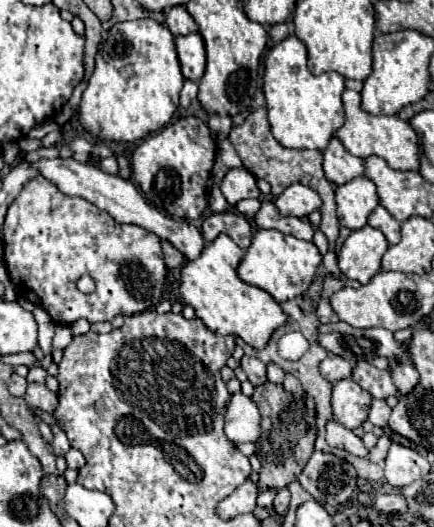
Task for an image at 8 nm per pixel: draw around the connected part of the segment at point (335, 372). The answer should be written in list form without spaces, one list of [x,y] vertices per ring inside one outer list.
[[[329,355],[321,363],[321,375],[329,383],[337,383],[341,379],[347,379],[347,377],[351,377],[351,373],[353,373],[353,363],[349,363],[347,359],[341,359],[339,355]]]

